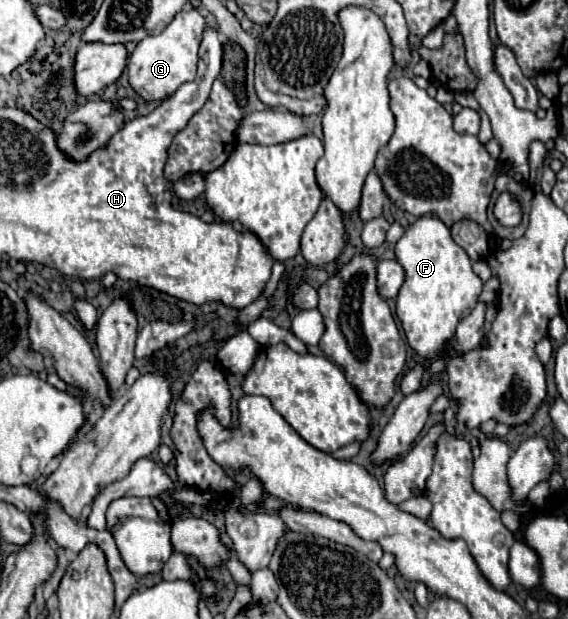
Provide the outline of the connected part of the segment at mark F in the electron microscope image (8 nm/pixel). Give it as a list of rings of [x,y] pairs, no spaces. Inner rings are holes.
[[[433,215],[419,217],[407,227],[395,245],[395,255],[405,269],[405,283],[399,289],[395,313],[413,351],[423,359],[431,359],[453,339],[455,325],[475,309],[483,283],[473,273],[467,253],[453,241],[451,231]]]

